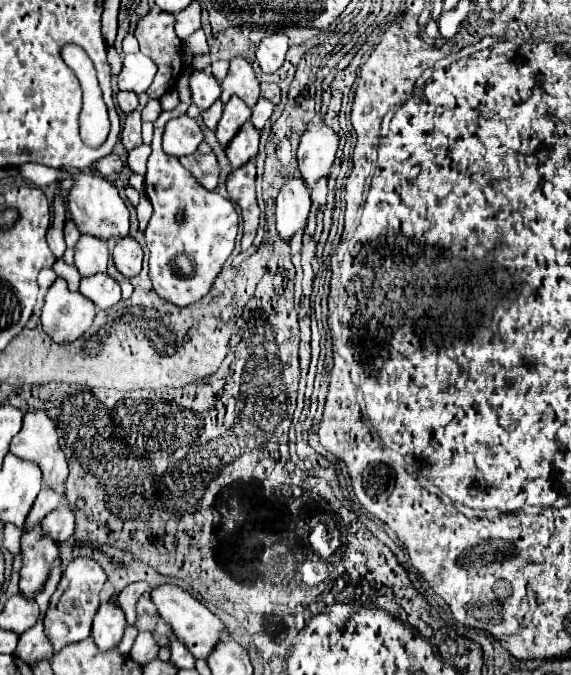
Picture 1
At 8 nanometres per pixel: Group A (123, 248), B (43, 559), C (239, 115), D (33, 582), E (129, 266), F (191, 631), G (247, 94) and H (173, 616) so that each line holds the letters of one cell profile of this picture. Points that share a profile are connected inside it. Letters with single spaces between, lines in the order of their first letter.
A E
B D
C
F H
G

